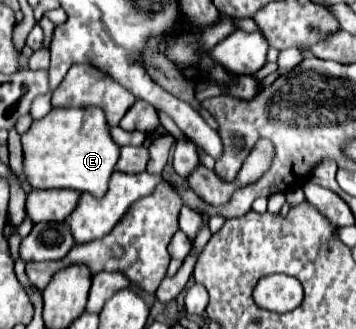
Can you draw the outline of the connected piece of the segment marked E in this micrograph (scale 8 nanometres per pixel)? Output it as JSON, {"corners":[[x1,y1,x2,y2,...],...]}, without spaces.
{"corners":[[100,106,52,108,50,114,46,114,42,120,32,122,30,130,22,136,22,148,24,172,32,188,72,188,80,192,92,192,94,196,104,196,108,192,108,182,120,156,120,146,112,140,110,126]]}

